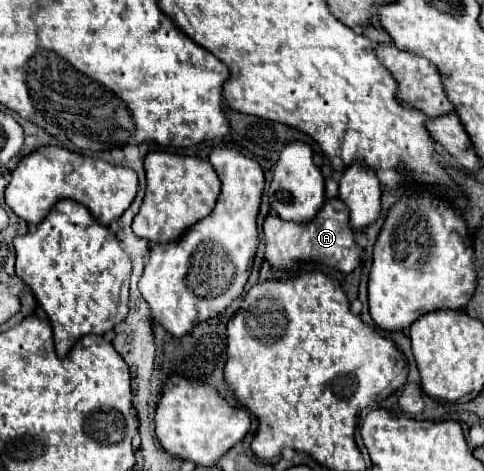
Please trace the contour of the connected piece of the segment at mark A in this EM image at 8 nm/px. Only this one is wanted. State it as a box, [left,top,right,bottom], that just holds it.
[262,200,362,274]

